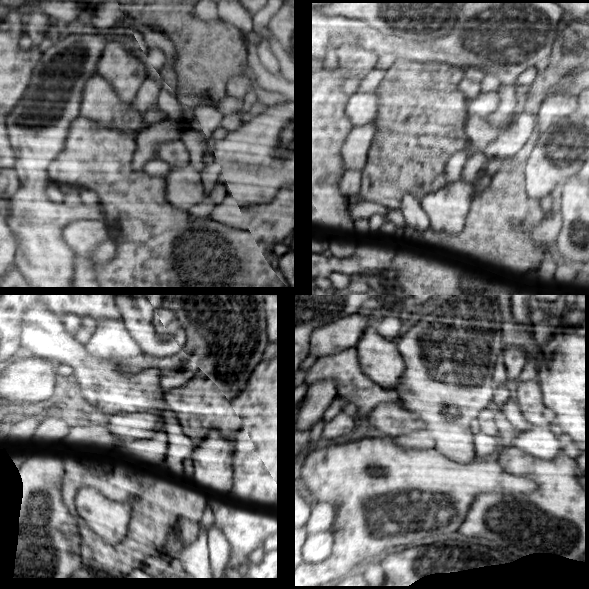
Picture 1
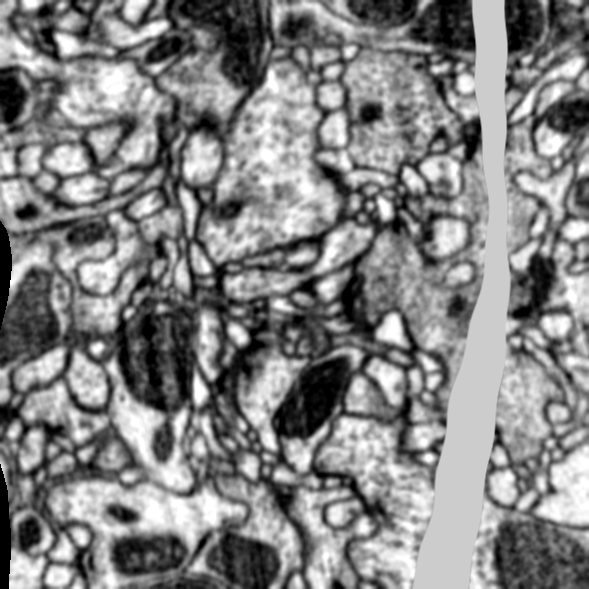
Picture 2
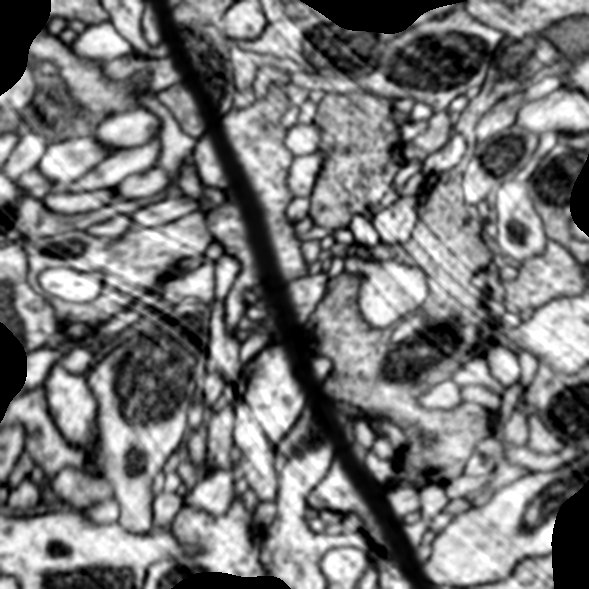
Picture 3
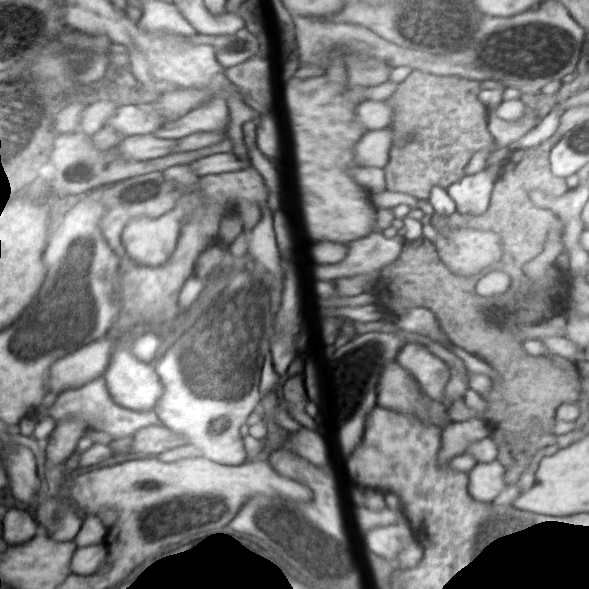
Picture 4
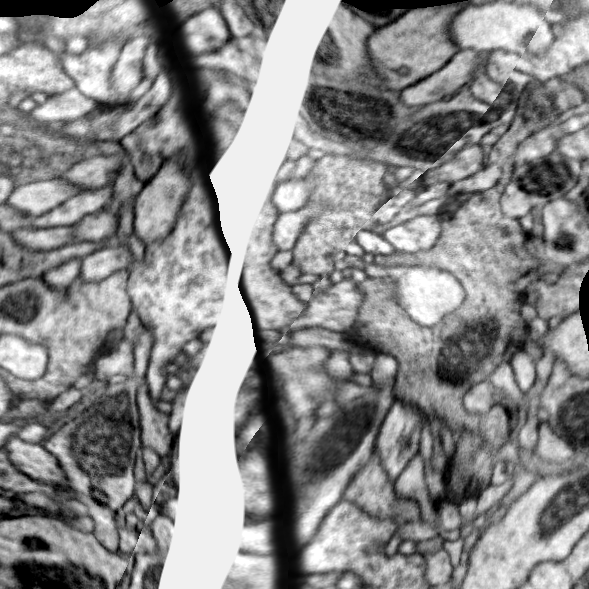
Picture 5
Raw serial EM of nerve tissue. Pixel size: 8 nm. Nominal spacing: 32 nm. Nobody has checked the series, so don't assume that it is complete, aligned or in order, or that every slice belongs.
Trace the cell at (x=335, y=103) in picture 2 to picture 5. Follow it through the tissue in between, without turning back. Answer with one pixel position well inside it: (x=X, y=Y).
(x=294, y=195)

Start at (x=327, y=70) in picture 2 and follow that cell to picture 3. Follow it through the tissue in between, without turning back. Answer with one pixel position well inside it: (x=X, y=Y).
(x=308, y=113)

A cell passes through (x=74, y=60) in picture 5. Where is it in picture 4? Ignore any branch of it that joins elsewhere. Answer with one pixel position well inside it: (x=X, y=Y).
(x=191, y=4)

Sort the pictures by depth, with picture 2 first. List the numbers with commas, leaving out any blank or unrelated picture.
2, 4, 1, 3, 5

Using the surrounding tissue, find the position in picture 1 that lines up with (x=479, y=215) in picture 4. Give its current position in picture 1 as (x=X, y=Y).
(x=454, y=238)

